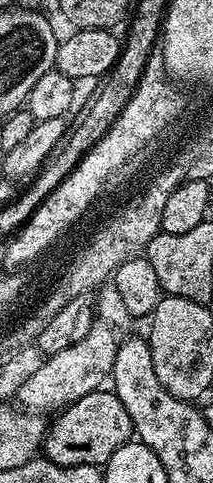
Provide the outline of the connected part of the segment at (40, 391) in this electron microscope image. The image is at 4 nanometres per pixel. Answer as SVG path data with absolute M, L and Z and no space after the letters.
M100 321L94 322L81 341L75 341L75 345L48 356L41 362L38 371L32 377L27 377L27 381L23 381L23 385L17 390L16 402L24 410L34 413L57 413L70 403L79 401L79 397L98 390L104 384L101 382L104 379L106 382L113 374L118 342L119 335L114 328Z

